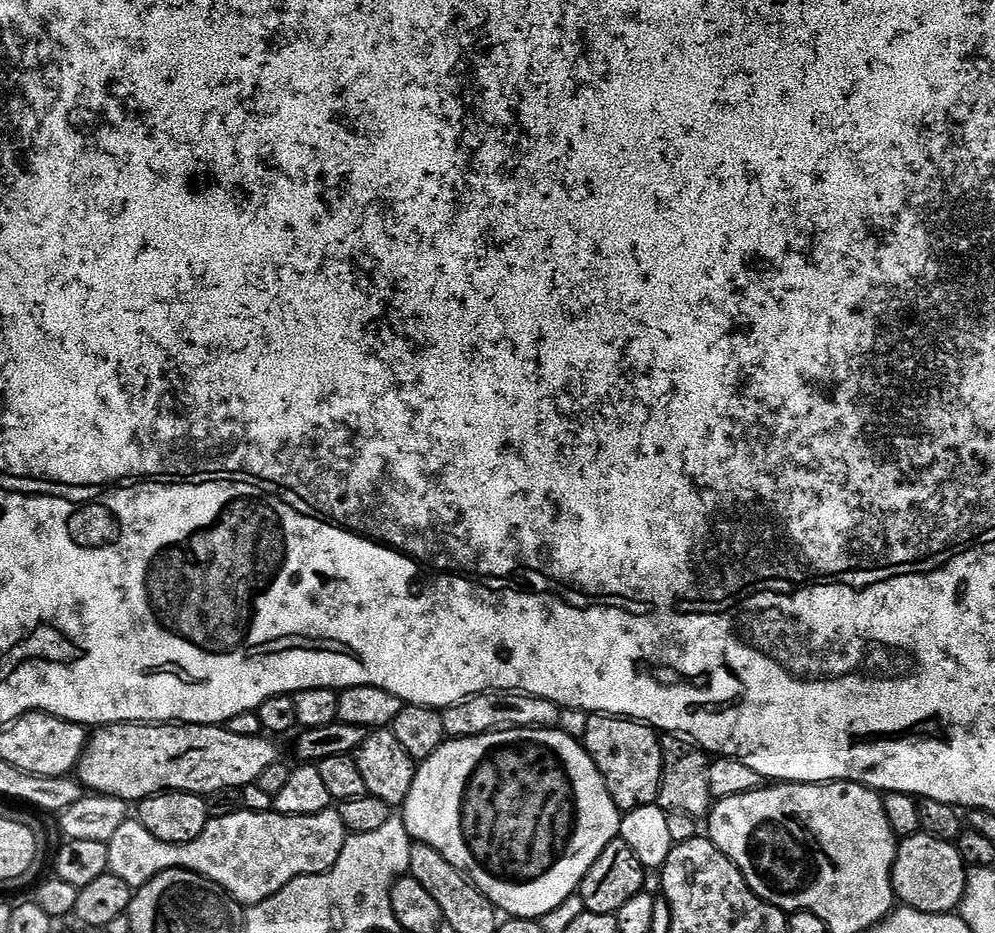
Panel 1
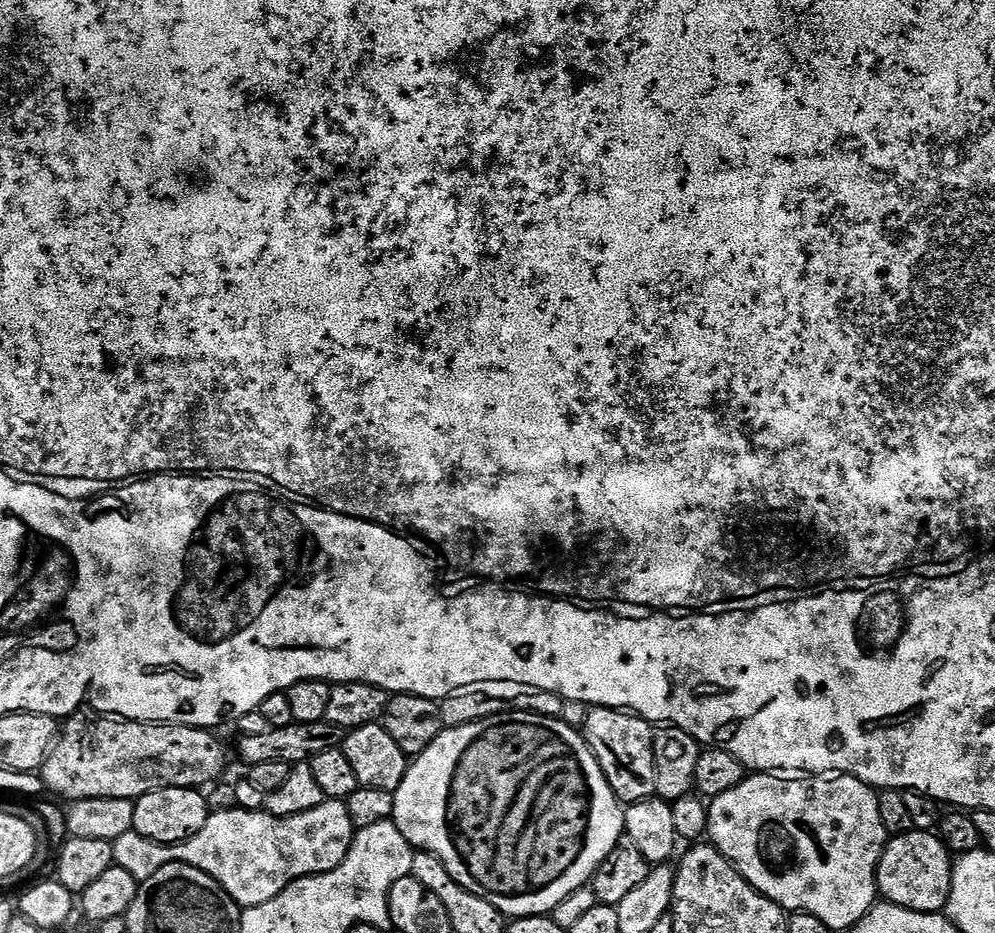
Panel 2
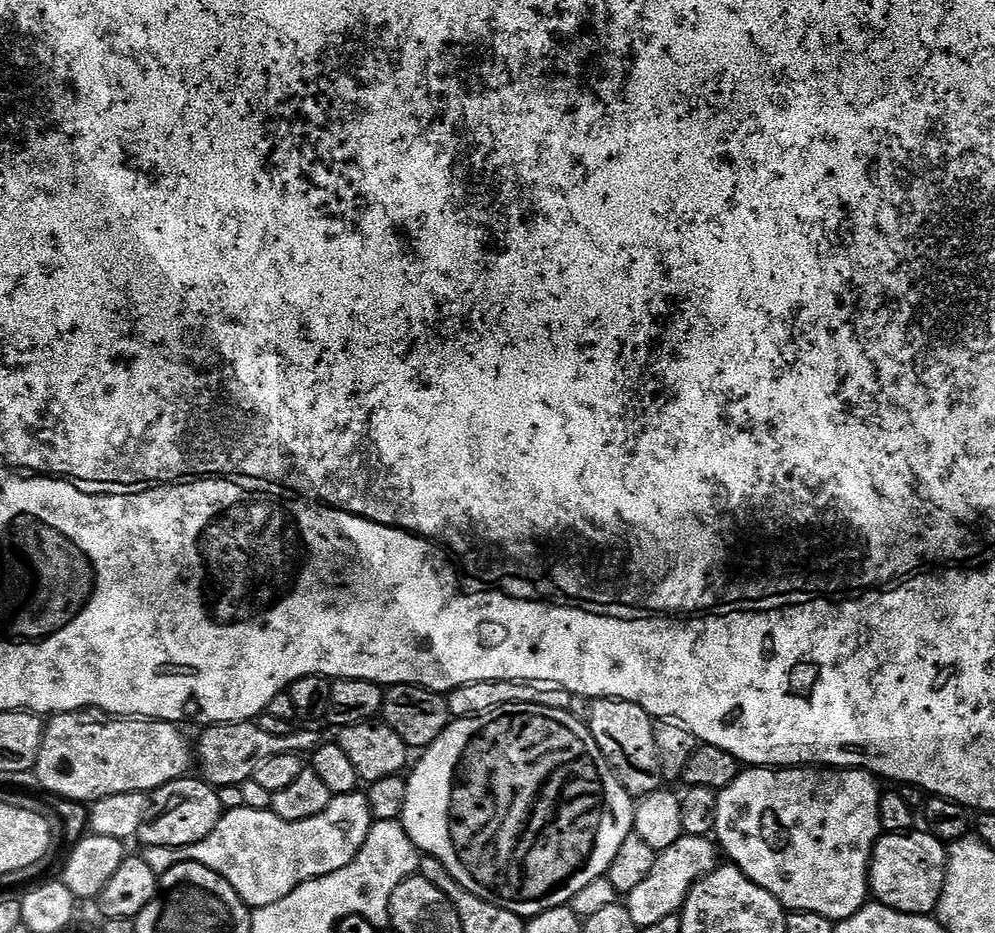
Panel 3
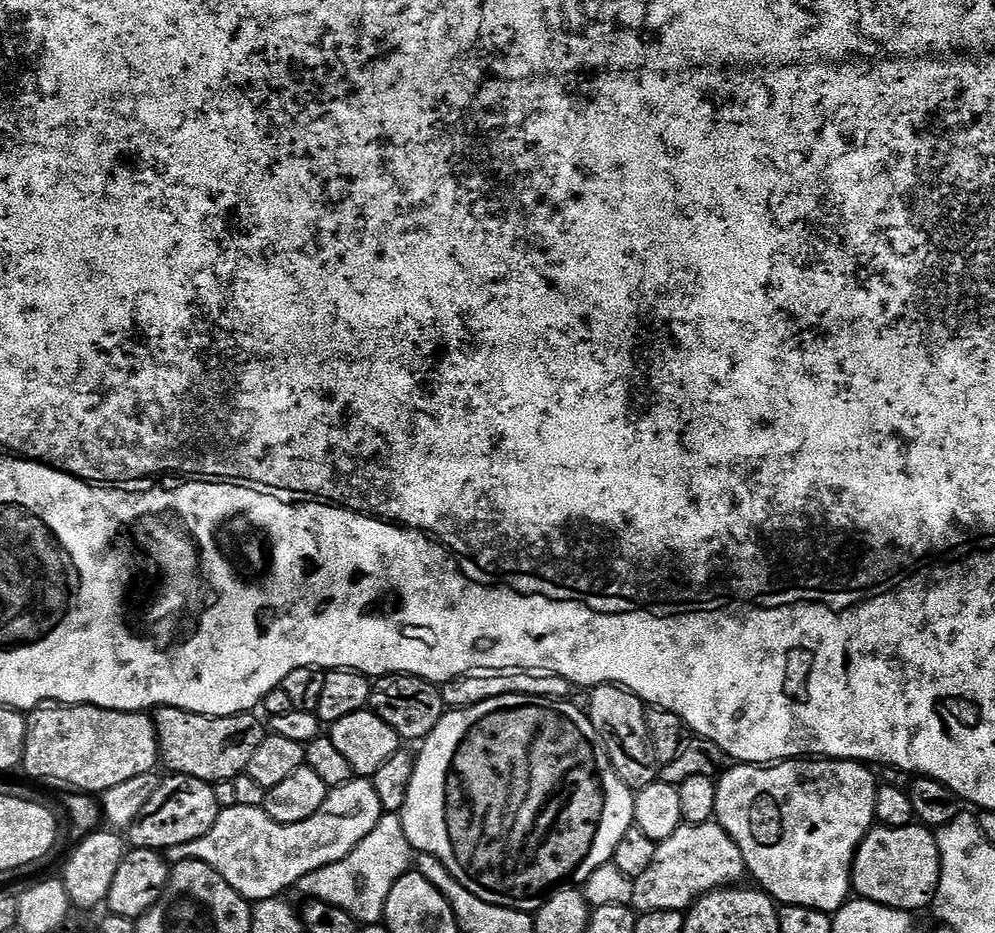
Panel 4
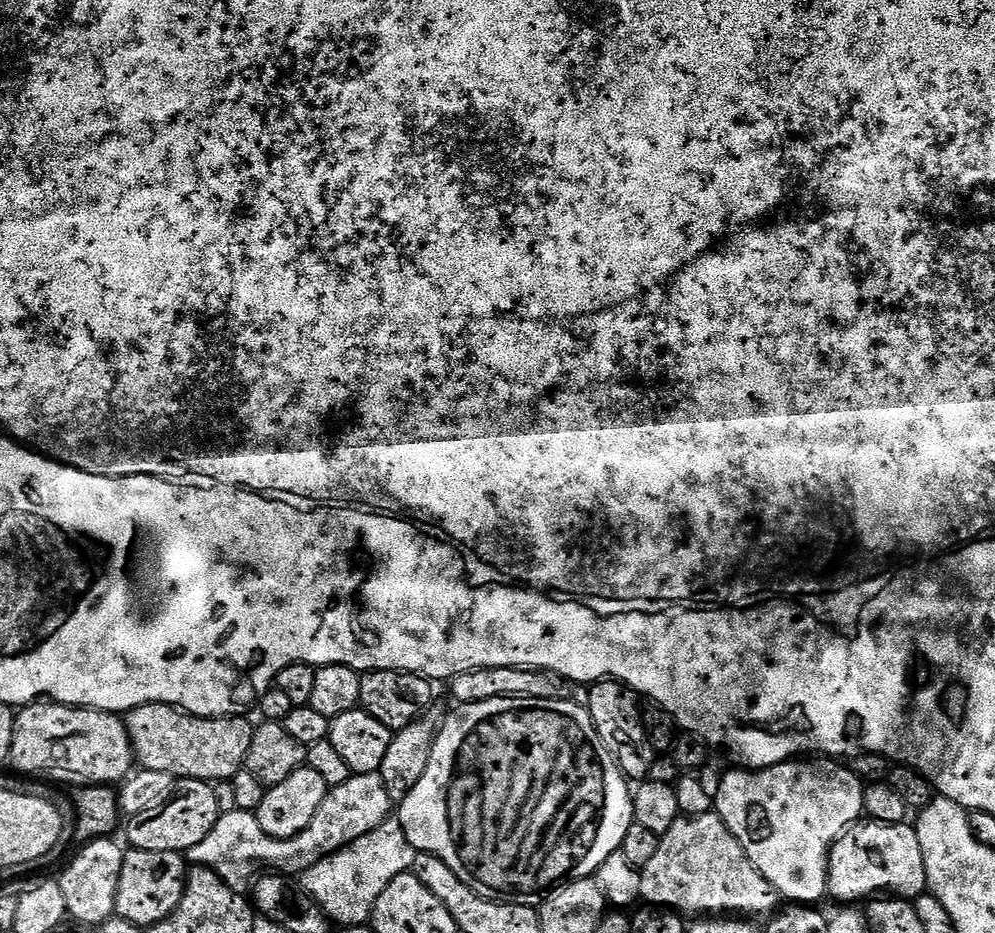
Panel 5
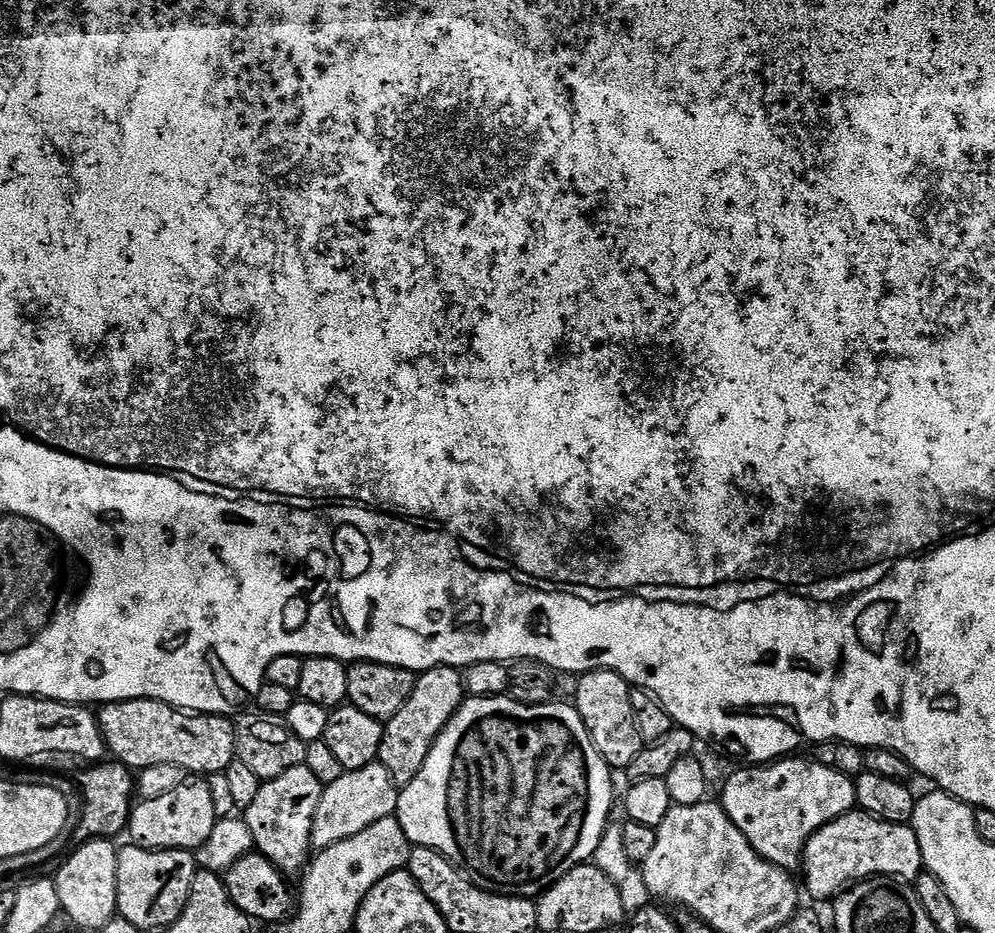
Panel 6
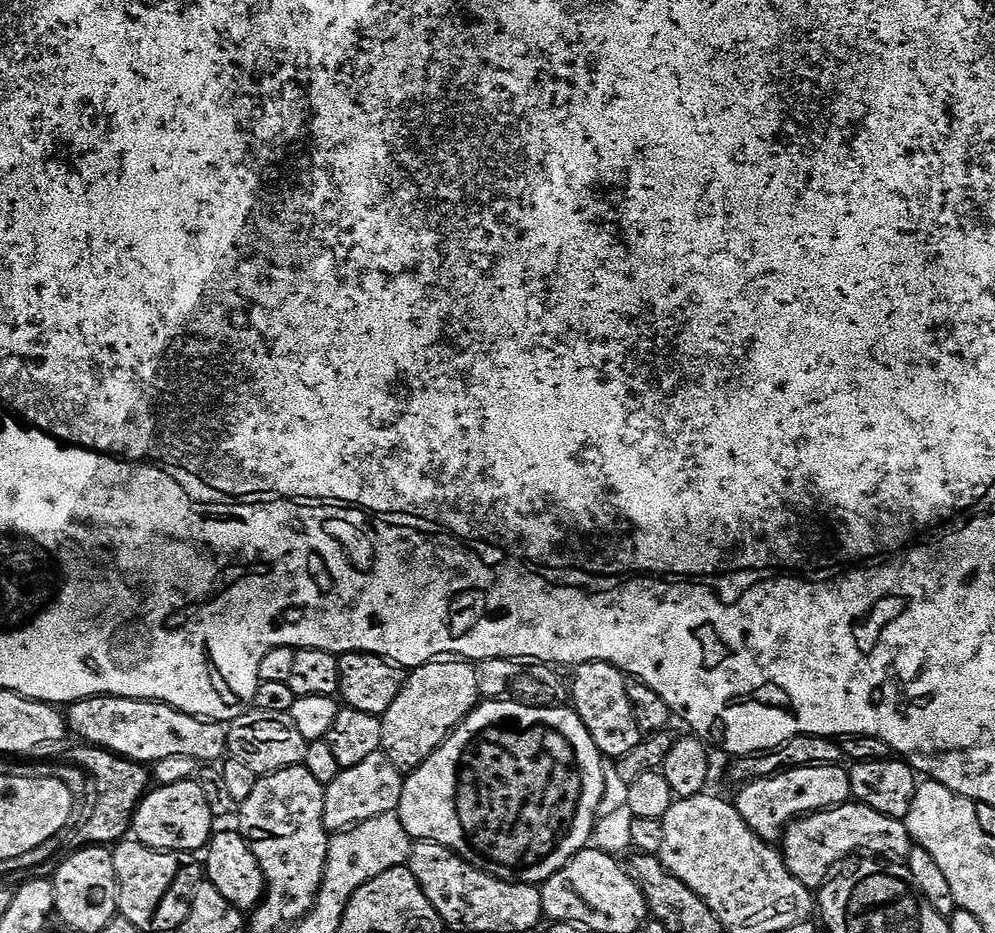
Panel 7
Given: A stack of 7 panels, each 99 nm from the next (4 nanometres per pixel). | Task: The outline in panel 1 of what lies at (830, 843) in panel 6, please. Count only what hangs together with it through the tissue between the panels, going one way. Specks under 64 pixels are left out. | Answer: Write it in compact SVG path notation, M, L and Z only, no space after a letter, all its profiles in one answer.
M927 834L905 836L896 850L892 888L901 905L930 914L952 914L959 909L964 897L969 871L953 841L939 840Z

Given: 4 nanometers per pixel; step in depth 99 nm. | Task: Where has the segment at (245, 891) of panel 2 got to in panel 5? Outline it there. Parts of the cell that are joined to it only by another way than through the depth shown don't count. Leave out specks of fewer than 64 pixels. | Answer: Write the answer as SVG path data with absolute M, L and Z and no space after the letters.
M353 774L346 782L342 782L342 786L329 791L318 806L318 814L310 818L310 826L288 840L279 840L266 834L266 830L258 826L251 811L234 811L221 815L210 834L206 834L206 838L202 838L202 842L198 842L198 846L190 849L186 856L193 865L212 868L233 886L247 885L261 870L271 870L276 874L302 874L322 857L332 856L350 842L362 838L362 834L377 828L383 820L389 819L391 812L388 811L391 808L393 811L394 801L388 796L384 780L379 774Z

